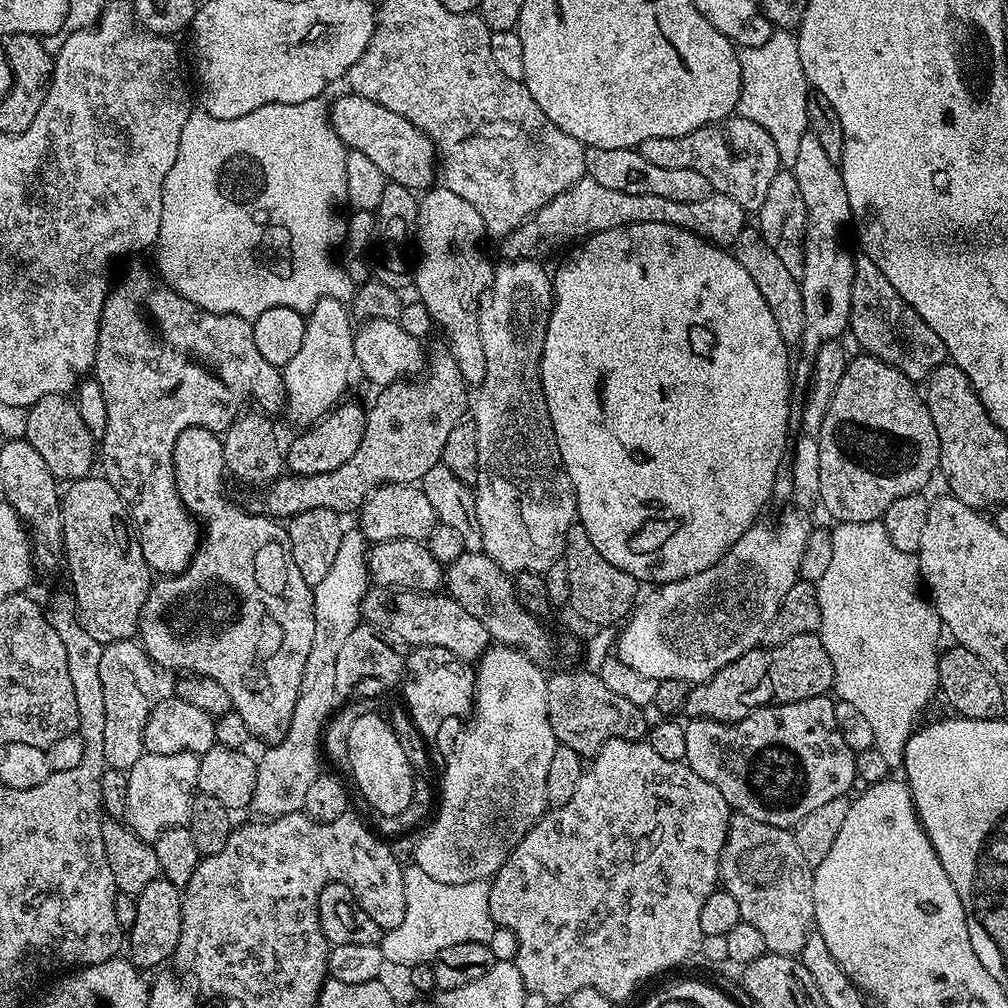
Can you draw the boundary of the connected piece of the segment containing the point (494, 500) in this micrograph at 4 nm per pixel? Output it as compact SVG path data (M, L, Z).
M504 260L495 265L492 274L490 291L485 295L480 306L480 321L478 330L482 330L482 350L486 353L486 378L484 383L479 385L480 397L474 400L474 419L478 430L478 478L474 485L476 497L476 521L482 526L482 546L487 554L503 572L515 574L520 571L532 571L545 573L554 561L561 559L564 554L564 543L566 534L574 522L576 516L576 491L572 488L570 478L564 469L564 463L558 450L558 442L554 434L554 426L550 422L548 403L544 397L544 387L540 381L540 359L544 349L546 338L546 326L552 313L554 297L552 294L553 277L550 272L543 268L540 260Z

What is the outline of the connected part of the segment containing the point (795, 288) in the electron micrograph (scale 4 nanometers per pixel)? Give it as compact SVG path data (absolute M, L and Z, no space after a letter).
M746 226L742 234L730 245L730 251L736 257L738 266L754 278L754 286L766 298L766 306L770 306L770 314L774 314L774 323L778 325L778 334L782 334L785 344L789 346L799 345L802 334L806 330L806 310L802 307L802 290L800 282L786 270L785 264L778 259L778 254L770 250L768 243L762 238L759 227Z

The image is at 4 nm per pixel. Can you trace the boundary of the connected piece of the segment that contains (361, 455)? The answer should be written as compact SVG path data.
M440 346L436 353L431 353L426 364L426 375L423 378L405 378L394 384L385 384L367 409L368 421L362 438L362 446L354 450L354 455L347 462L342 462L338 470L330 470L326 474L297 476L295 474L281 475L280 479L267 485L268 493L260 500L259 511L269 518L291 518L302 514L305 510L334 510L341 514L355 513L366 501L374 489L383 484L416 484L434 466L444 458L446 438L450 438L450 430L458 426L470 412L470 386L458 374L458 365L448 353L447 347Z

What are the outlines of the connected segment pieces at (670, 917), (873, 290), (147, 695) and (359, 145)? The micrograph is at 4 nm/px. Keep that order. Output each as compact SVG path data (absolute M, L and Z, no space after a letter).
M615 736L607 740L578 778L578 786L566 805L549 807L544 815L532 825L506 858L503 866L496 871L490 881L490 914L501 929L512 932L516 939L518 974L522 974L524 987L533 997L541 996L552 1004L563 1005L573 994L583 988L594 988L606 994L613 1002L628 1000L651 976L676 968L683 960L691 958L702 944L698 917L702 915L702 905L706 898L717 891L720 884L720 855L726 842L730 809L726 798L718 794L718 786L710 786L706 778L698 778L687 762L666 762L644 740L623 740Z
M863 254L855 257L854 290L851 291L850 336L861 344L863 351L882 362L894 365L899 372L906 374L914 382L927 381L928 375L939 364L945 363L946 353L942 338L922 322L922 318L886 282L886 274L870 262Z
M135 639L119 640L102 647L102 662L98 662L98 675L102 680L102 699L106 702L106 740L104 742L104 757L109 768L117 768L127 772L144 755L144 727L150 710L156 705L156 675L158 669L148 658L147 652Z
M355 94L340 96L330 104L332 128L344 147L366 154L366 158L378 165L378 170L389 182L401 184L413 190L427 190L433 187L438 176L438 153L436 145L418 126L414 126L402 114L394 114L394 110L386 110L386 106L378 106L378 102L370 102L370 98L362 98Z

